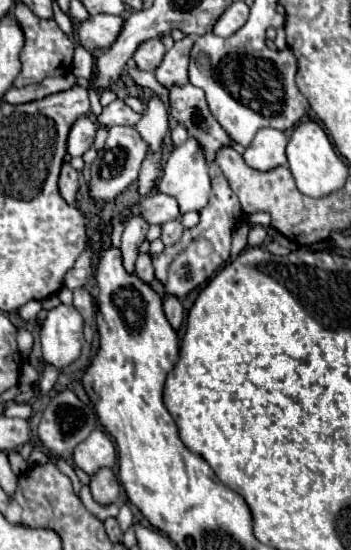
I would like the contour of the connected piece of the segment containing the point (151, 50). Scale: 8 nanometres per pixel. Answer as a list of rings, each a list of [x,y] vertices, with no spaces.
[[[149,39],[137,47],[137,51],[133,53],[133,61],[141,71],[155,71],[163,55],[165,55],[163,43],[159,39]]]

